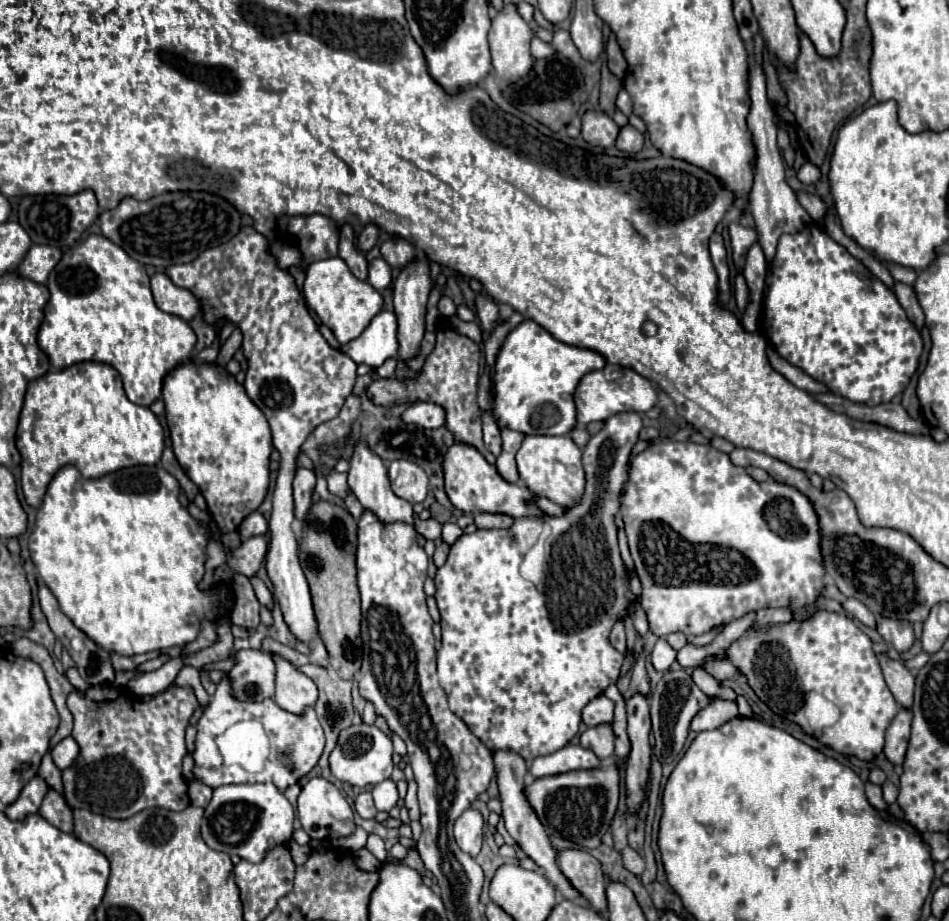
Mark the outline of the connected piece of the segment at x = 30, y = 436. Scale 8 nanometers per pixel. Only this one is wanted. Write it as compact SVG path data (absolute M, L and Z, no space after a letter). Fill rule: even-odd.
M80 362L30 382L16 447L22 454L24 498L32 508L40 508L46 486L60 466L72 464L84 478L100 478L128 466L156 464L164 450L164 432L150 408L128 400L120 374L112 366Z

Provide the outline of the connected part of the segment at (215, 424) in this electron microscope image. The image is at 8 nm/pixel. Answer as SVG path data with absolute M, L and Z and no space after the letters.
M188 362L174 368L164 380L162 400L166 404L166 420L170 428L172 448L180 466L184 468L186 476L200 488L202 496L206 498L210 516L220 532L236 532L242 520L258 510L268 492L272 440L266 416L260 412L258 406L254 406L254 402L246 396L246 390L234 380L234 376L228 376L224 368L214 364L198 366L194 362Z

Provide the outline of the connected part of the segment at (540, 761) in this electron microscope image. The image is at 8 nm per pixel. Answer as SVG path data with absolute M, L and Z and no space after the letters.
M568 744L554 754L536 758L530 766L530 772L536 778L542 778L550 774L562 774L562 772L572 772L572 770L590 770L598 766L600 766L600 760L592 750Z

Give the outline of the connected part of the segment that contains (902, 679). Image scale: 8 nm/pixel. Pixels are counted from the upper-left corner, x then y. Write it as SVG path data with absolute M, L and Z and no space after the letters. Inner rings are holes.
M884 654L878 656L886 684L890 688L890 692L894 694L896 702L910 710L912 708L912 700L914 700L914 676L912 672L902 664L902 662L894 662L890 658L886 658Z

